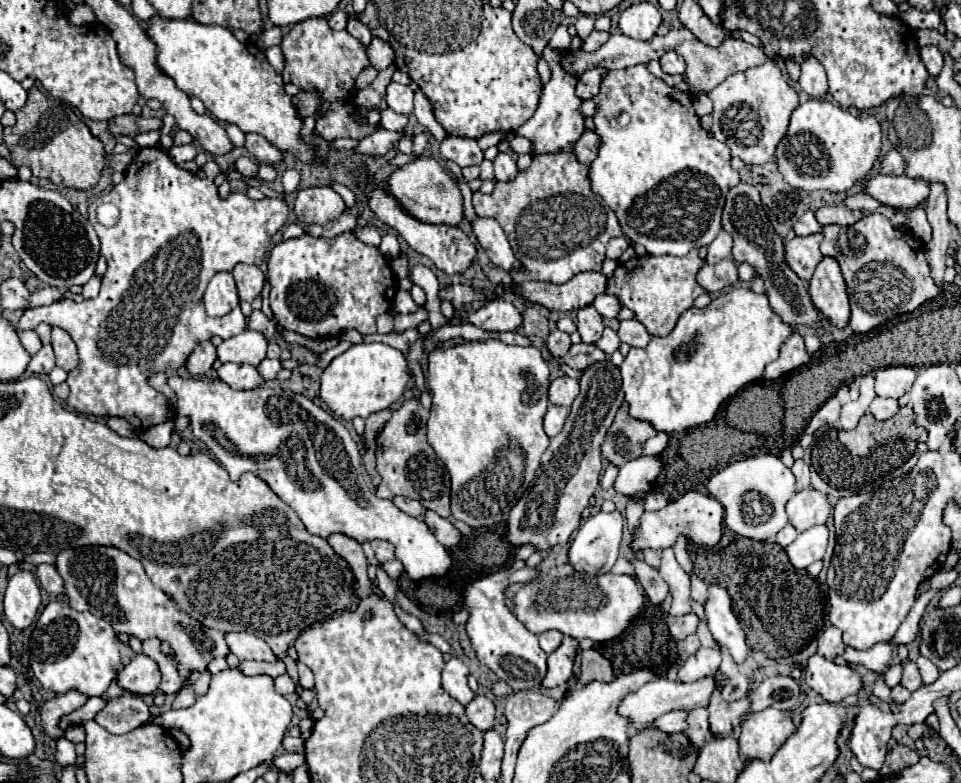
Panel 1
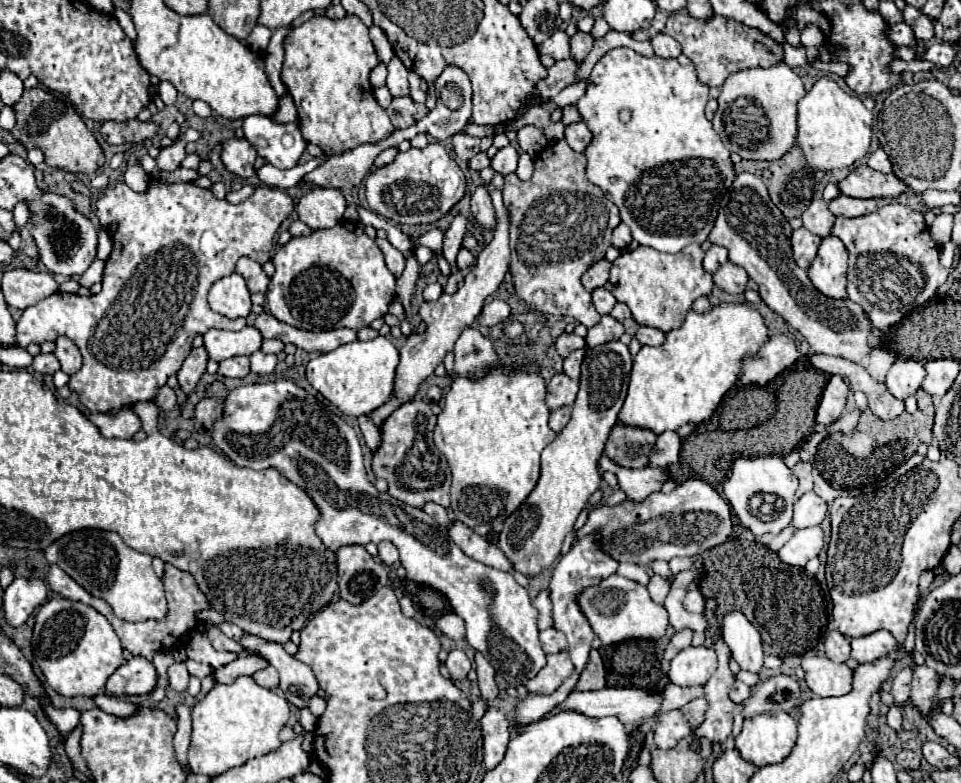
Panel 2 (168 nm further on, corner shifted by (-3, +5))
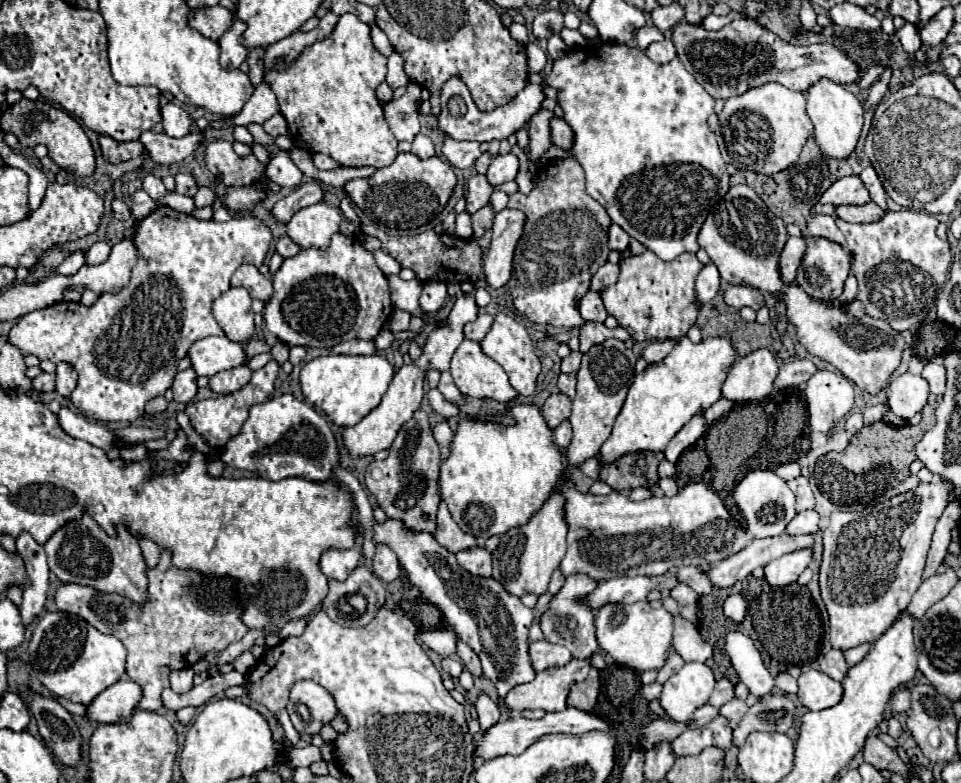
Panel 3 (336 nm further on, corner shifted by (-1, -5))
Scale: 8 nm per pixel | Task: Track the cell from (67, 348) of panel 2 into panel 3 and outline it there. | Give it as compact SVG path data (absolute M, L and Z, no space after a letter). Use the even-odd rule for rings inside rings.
M60 362L58 370L56 370L56 394L64 396L64 398L70 398L72 390L76 388L76 382L78 382L76 370L70 364Z

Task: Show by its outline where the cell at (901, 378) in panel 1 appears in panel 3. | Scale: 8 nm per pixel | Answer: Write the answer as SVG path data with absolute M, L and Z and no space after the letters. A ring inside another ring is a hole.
M910 372L892 378L888 388L890 388L888 396L890 410L904 420L910 420L914 414L918 414L926 406L930 394L928 382L922 376Z

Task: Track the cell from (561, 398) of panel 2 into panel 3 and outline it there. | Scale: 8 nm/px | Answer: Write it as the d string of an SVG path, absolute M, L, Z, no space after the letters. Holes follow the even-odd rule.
M552 394L544 406L542 406L542 416L548 424L550 430L554 430L562 420L570 416L570 398L566 394Z

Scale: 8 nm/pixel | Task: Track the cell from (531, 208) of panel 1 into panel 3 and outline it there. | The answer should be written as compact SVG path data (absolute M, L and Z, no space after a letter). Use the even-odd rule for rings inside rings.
M568 156L564 162L546 166L538 174L534 190L530 194L522 194L522 192L512 194L508 208L518 208L518 210L524 210L524 214L528 214L524 234L516 246L514 270L508 282L514 308L536 324L580 328L584 320L580 318L580 312L576 310L576 302L588 292L590 280L596 274L596 270L608 260L608 252L610 252L608 226L612 224L604 206L586 194L582 166L572 156Z

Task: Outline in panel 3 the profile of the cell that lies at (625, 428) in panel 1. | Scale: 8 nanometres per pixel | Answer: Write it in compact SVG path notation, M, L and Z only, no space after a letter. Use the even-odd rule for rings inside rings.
M654 452L626 454L600 470L600 482L614 490L634 490L638 486L654 486L658 482L658 458Z

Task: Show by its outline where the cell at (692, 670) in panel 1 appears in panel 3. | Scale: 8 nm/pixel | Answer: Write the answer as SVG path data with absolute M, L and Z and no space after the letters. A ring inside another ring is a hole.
M688 662L664 684L660 706L674 722L692 720L692 714L708 702L714 684L714 672L706 664Z

